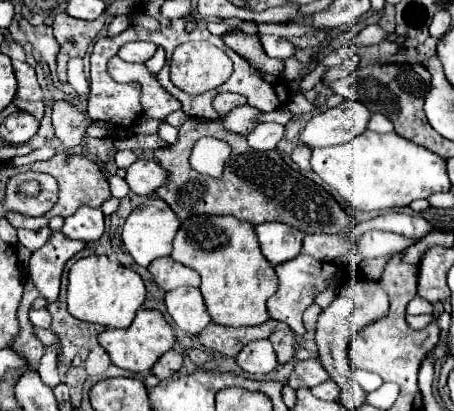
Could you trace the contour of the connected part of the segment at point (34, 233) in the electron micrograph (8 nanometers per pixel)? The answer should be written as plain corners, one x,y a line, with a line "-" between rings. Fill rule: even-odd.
49,226
41,228
41,230
23,230
23,228
17,230
19,244
23,244
23,246
25,246
27,250
31,250
31,252
35,252
37,248
41,248
41,246
47,242
49,234
53,234

